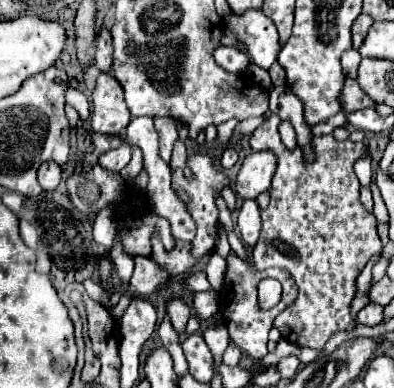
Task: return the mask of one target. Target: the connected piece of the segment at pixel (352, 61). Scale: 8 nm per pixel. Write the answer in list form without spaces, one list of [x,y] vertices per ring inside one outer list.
[[[350,49],[342,55],[342,69],[344,69],[344,75],[350,77],[350,79],[356,79],[358,75],[358,63],[360,63],[360,53],[356,49]]]

